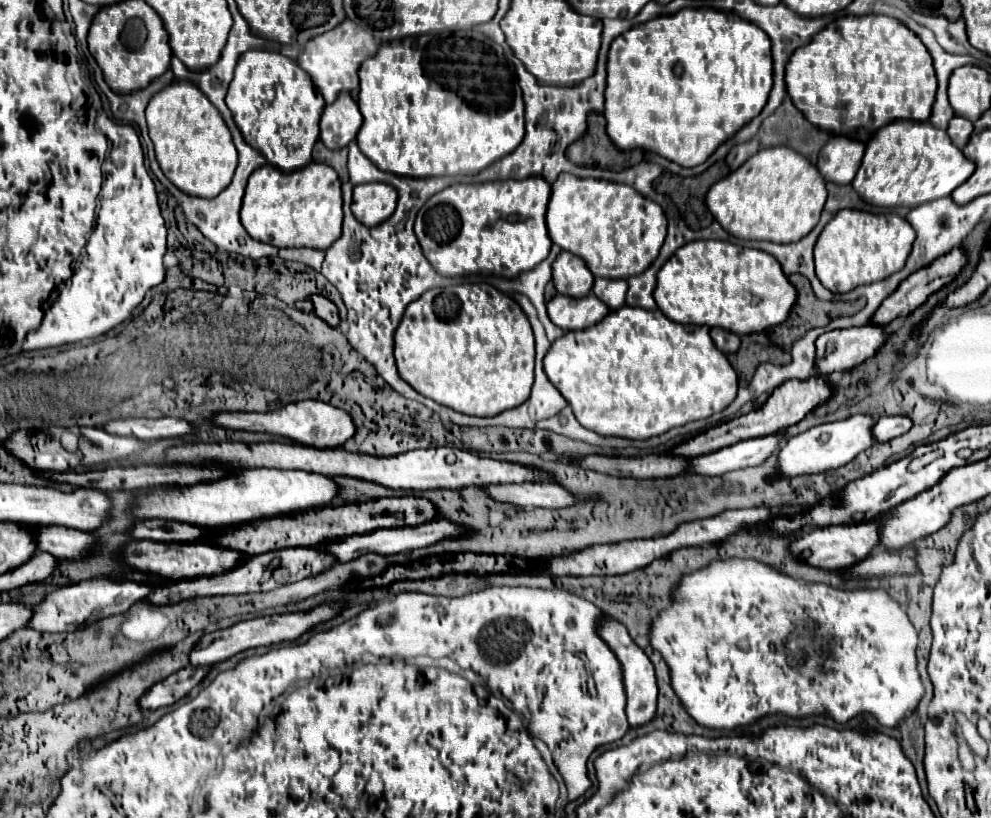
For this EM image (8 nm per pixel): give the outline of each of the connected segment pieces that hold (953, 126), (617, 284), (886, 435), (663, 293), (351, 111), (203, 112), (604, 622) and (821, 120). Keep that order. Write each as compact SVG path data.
M955 116L951 122L949 122L949 128L947 128L947 134L951 136L951 142L957 146L957 148L963 148L969 140L969 136L973 134L973 124L965 118L959 118Z
M597 278L593 286L593 294L603 300L611 310L617 310L625 304L627 294L627 280L609 280L609 278Z
M881 416L873 428L873 434L879 442L887 442L895 436L909 432L911 426L913 426L913 420L907 416Z
M695 240L679 248L659 270L653 298L673 322L719 326L737 336L781 324L797 298L779 262L767 252L739 248L721 240Z
M339 94L339 98L325 106L321 116L321 142L331 148L345 148L361 128L361 112L357 102L347 94Z
M173 82L167 88L163 88L159 94L155 94L147 106L147 124L149 124L149 136L155 144L157 162L163 174L181 192L187 192L199 198L215 198L231 184L233 172L237 168L237 150L235 150L233 138L223 118L219 116L219 110L207 100L207 96L203 96L203 92L195 84Z
M603 616L599 620L597 632L601 636L601 640L611 648L611 652L617 656L617 660L621 662L621 670L623 670L623 684L625 684L625 694L627 694L627 720L629 726L641 726L647 724L653 716L655 716L655 704L657 704L657 682L655 682L655 670L651 660L647 658L647 654L631 640L627 628L623 628L623 624L615 622L611 616Z
M841 16L823 28L807 46L801 46L789 58L785 70L785 88L795 108L817 128L829 134L841 134L867 142L871 132L883 128L897 118L911 118L925 122L935 102L937 78L933 70L933 58L923 42L909 32L905 24L889 16Z

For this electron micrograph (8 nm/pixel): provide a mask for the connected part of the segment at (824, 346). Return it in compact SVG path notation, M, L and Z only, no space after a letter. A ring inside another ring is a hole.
M867 324L845 330L831 330L817 338L817 374L829 376L839 370L851 370L887 342L883 326Z

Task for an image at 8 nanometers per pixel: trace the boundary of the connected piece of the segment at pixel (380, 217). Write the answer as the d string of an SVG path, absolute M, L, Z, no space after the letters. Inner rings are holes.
M383 182L359 184L353 188L351 210L365 226L377 226L385 222L397 206L397 192L393 186Z

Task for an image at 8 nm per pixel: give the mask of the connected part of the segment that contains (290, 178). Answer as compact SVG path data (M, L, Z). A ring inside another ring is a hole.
M311 162L307 168L285 174L267 164L251 174L243 198L241 224L255 240L277 248L305 246L325 250L341 236L341 222L341 182L331 166Z

